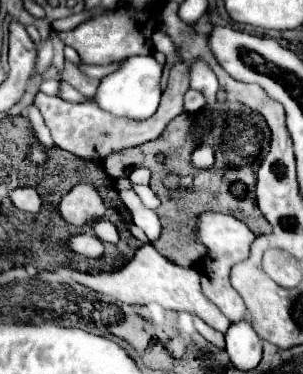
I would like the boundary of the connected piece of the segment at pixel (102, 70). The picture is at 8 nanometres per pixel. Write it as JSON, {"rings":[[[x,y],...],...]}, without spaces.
{"rings":[[[122,61],[112,63],[112,65],[106,65],[106,67],[82,65],[82,67],[80,67],[80,71],[82,71],[82,73],[86,73],[88,77],[94,77],[94,79],[104,79],[104,77],[106,77],[106,73],[110,73],[110,71],[118,71],[118,67],[120,67],[120,65],[122,65]]]}

